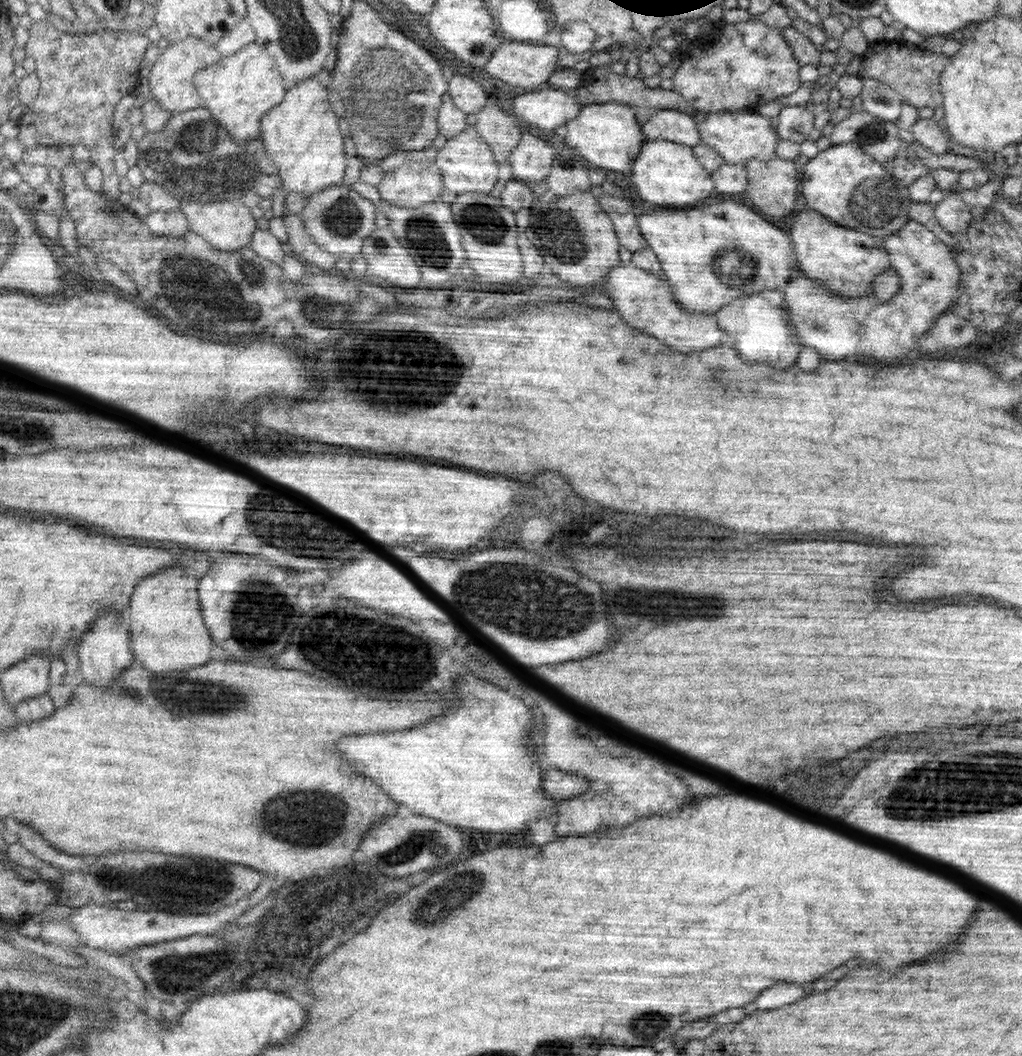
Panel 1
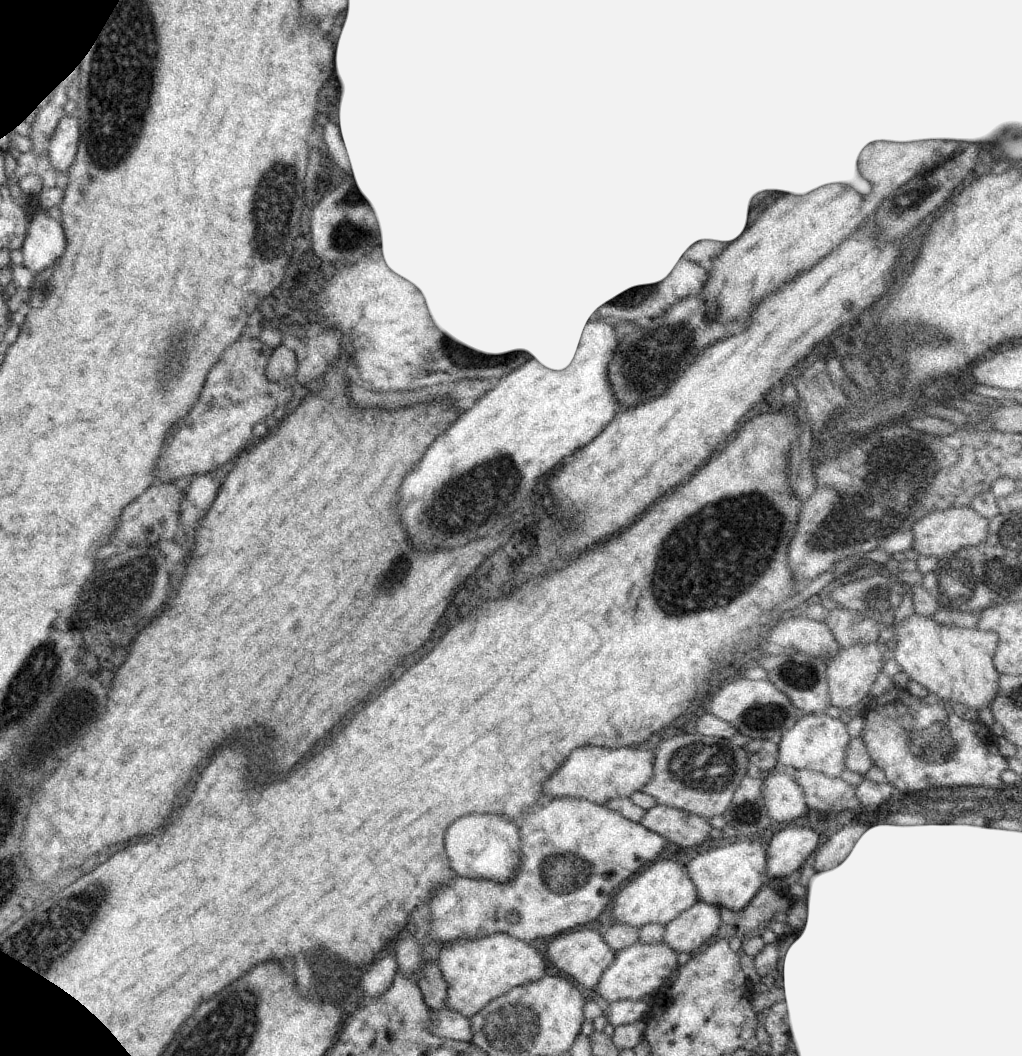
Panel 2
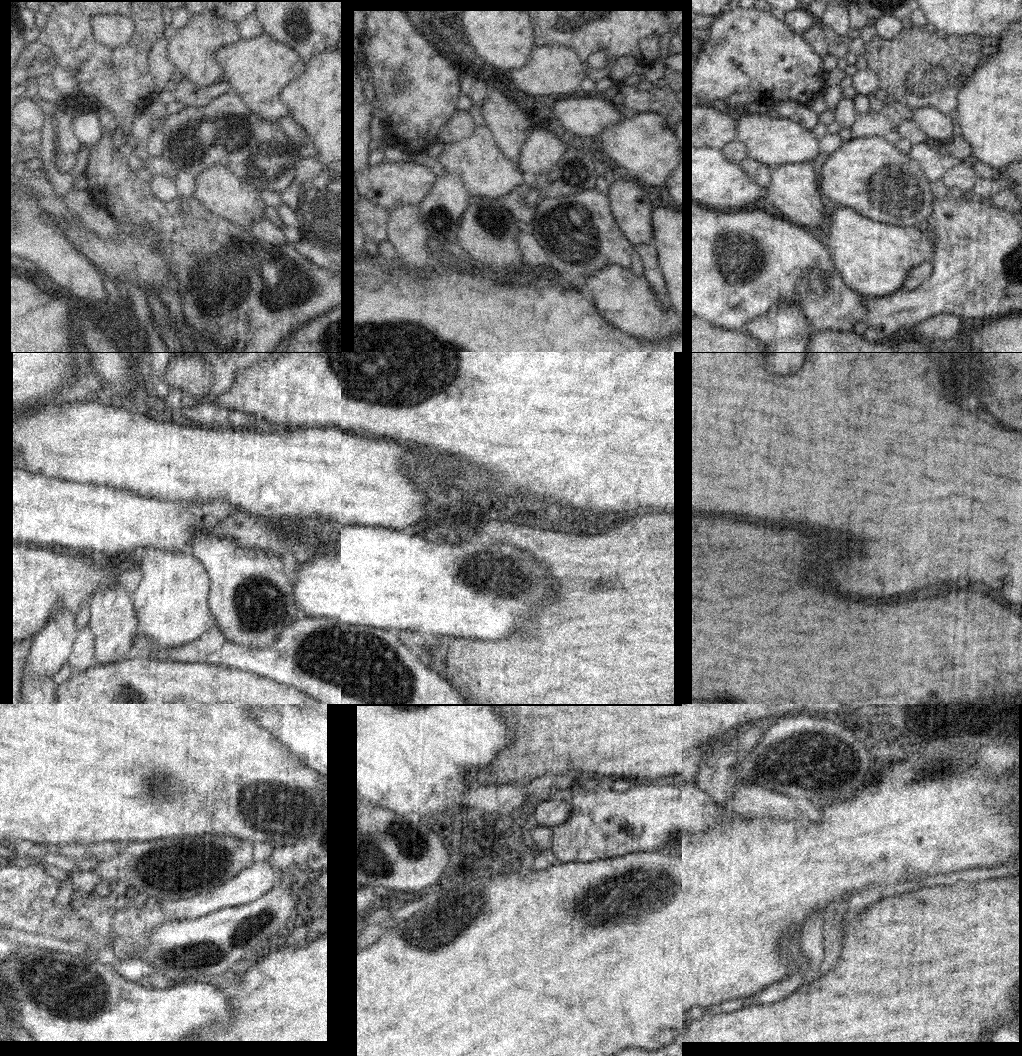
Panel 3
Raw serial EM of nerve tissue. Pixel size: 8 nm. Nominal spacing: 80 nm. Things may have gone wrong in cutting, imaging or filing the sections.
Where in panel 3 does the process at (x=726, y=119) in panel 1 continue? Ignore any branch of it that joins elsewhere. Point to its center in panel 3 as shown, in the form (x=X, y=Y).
(x=771, y=140)

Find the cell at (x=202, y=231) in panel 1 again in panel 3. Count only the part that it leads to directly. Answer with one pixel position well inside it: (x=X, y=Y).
(x=223, y=192)

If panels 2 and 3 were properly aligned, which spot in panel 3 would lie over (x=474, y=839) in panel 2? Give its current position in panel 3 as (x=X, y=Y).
(x=777, y=347)

